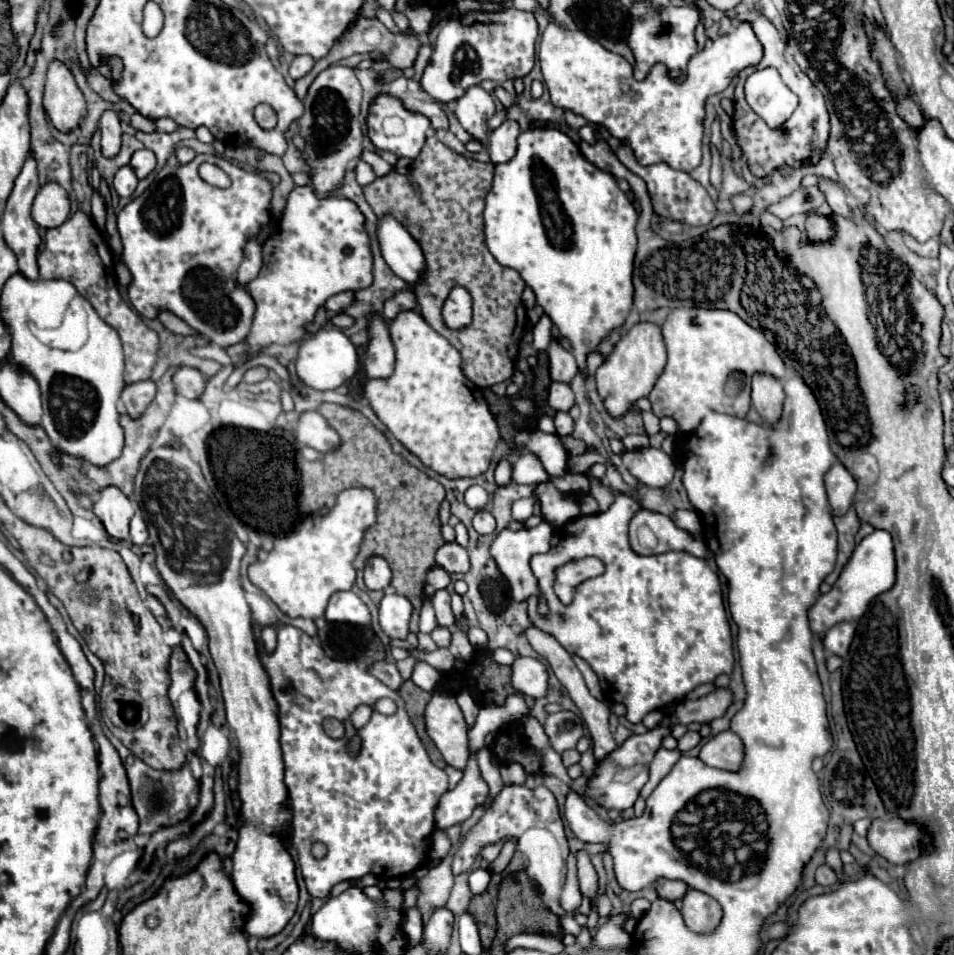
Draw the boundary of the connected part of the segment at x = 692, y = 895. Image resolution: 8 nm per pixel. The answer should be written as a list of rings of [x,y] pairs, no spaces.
[[[688,890],[682,898],[682,916],[692,932],[712,934],[722,920],[722,908],[712,896],[700,890]]]

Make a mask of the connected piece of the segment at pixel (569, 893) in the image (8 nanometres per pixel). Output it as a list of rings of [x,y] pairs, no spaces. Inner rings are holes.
[[[572,854],[568,858],[568,878],[560,896],[560,904],[568,914],[576,914],[582,904],[582,894],[578,890],[578,878],[576,878],[576,858]]]

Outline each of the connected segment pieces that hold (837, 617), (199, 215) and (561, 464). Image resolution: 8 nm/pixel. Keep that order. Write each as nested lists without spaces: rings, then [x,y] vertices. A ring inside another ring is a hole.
[[[874,530],[872,534],[864,536],[860,544],[856,544],[852,556],[848,558],[848,564],[842,568],[832,590],[828,594],[822,594],[816,600],[816,604],[808,610],[810,630],[814,632],[814,636],[824,638],[824,632],[828,632],[828,628],[836,624],[858,622],[864,616],[868,604],[876,596],[888,592],[888,588],[892,588],[894,582],[896,582],[896,562],[892,536],[884,530]]]
[[[172,154],[164,168],[158,172],[158,178],[150,184],[150,188],[142,196],[134,198],[128,206],[124,206],[124,210],[118,214],[118,230],[124,244],[122,262],[130,268],[134,278],[128,286],[128,298],[136,312],[144,318],[156,318],[158,308],[172,310],[190,328],[194,328],[202,336],[208,336],[222,348],[246,342],[248,332],[252,328],[256,304],[244,288],[238,288],[236,270],[242,262],[246,240],[254,238],[260,232],[260,228],[270,220],[270,196],[272,186],[266,178],[262,178],[260,174],[246,172],[226,162],[224,158],[200,154],[188,164],[178,164],[176,154]],[[205,162],[222,168],[230,176],[232,186],[222,190],[206,184],[198,176],[198,166]]]
[[[540,430],[520,432],[520,434],[516,434],[514,442],[516,442],[516,450],[520,454],[534,454],[550,476],[566,474],[568,454],[556,434],[544,434]]]

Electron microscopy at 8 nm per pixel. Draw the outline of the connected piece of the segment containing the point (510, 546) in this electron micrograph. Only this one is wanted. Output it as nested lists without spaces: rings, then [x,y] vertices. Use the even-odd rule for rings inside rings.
[[[540,522],[538,526],[534,528],[528,528],[528,530],[502,530],[496,540],[492,542],[492,548],[490,548],[490,554],[492,558],[496,560],[500,572],[504,574],[504,578],[508,580],[510,584],[510,590],[512,590],[512,598],[514,600],[528,600],[532,594],[538,594],[538,584],[536,584],[536,578],[530,570],[530,558],[538,552],[548,552],[550,548],[550,538],[552,538],[552,528],[546,524],[546,522]]]

